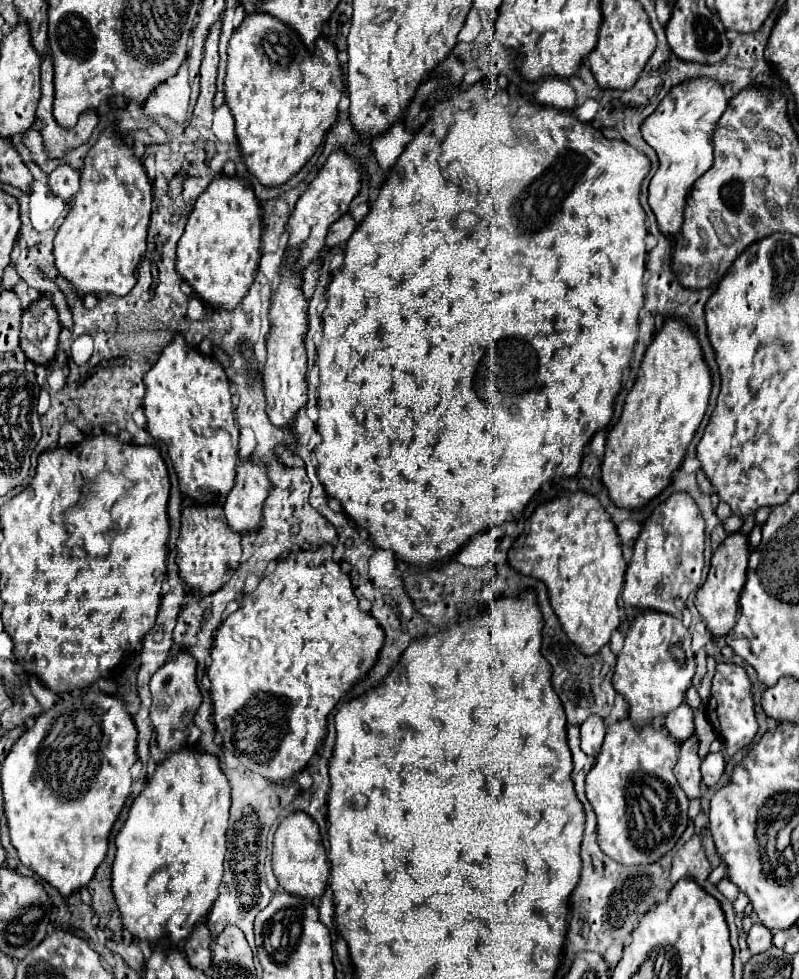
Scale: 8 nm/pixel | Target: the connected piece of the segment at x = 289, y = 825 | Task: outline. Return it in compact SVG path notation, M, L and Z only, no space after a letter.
M297 811L291 813L285 821L281 821L279 829L275 831L271 863L279 885L287 893L297 897L307 897L307 899L315 899L323 895L329 879L329 861L327 861L325 847L321 843L319 827L309 815Z

